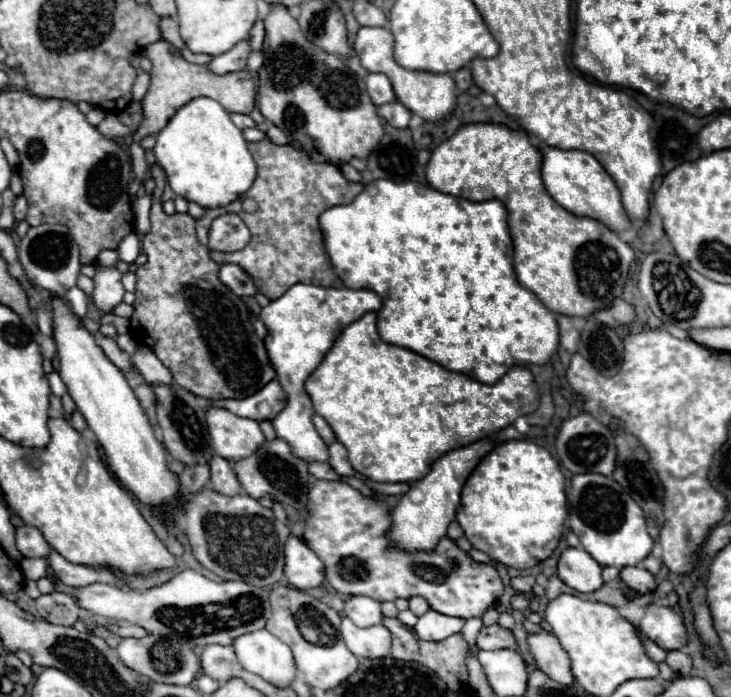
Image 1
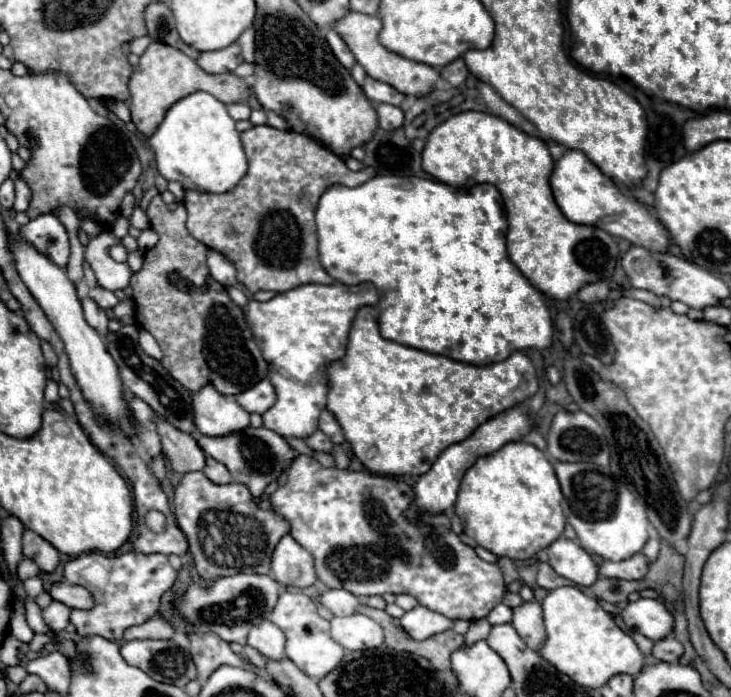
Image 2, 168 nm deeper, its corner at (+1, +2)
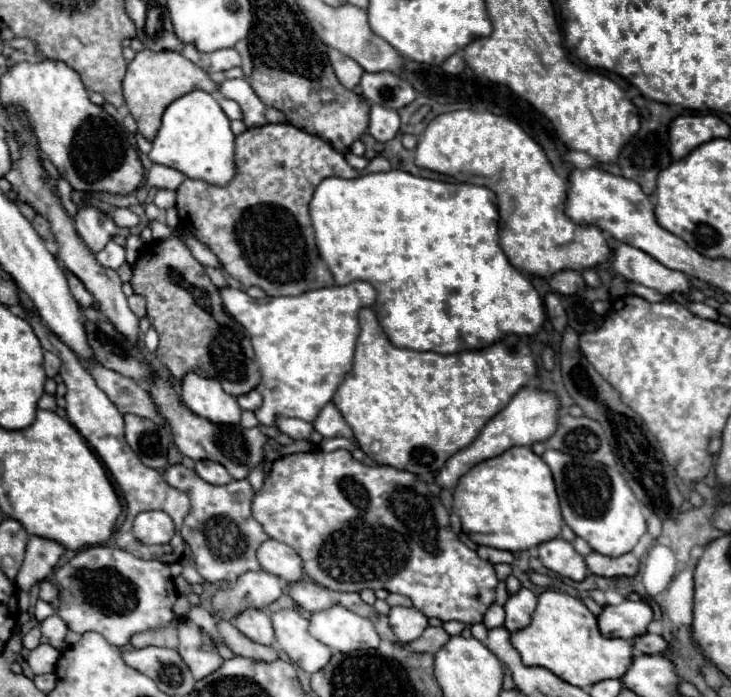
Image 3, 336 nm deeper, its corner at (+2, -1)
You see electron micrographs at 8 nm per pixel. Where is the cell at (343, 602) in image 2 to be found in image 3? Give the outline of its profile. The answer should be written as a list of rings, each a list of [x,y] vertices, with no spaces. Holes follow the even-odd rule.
[[[313,581],[289,583],[289,597],[305,611],[323,611],[333,605],[329,591]]]

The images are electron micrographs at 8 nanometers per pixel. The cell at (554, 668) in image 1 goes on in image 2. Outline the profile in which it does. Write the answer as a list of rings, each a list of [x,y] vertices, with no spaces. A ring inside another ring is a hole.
[[[536,600],[524,602],[520,608],[514,610],[512,626],[516,628],[516,632],[520,634],[520,638],[528,644],[528,648],[540,652],[540,648],[544,644],[546,632],[544,632],[542,606]]]

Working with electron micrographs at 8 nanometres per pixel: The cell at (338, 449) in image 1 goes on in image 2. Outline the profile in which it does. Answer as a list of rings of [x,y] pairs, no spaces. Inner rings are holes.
[[[316,430],[312,436],[308,436],[306,440],[304,440],[312,450],[316,450],[316,452],[328,452],[328,454],[332,454],[332,450],[334,450],[334,444],[332,444],[332,440],[328,440],[328,436],[324,436],[324,432],[320,432],[320,430]]]

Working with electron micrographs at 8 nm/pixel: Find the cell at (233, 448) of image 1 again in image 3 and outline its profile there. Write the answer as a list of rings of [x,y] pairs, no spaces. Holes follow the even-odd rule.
[[[187,373],[181,379],[181,399],[195,415],[213,423],[237,425],[241,419],[241,407],[237,405],[237,399],[227,395],[221,389],[221,383],[215,379]]]

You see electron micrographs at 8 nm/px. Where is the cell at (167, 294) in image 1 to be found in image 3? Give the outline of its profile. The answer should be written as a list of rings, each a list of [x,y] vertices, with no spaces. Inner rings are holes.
[[[179,237],[153,241],[133,265],[133,291],[147,299],[147,317],[159,333],[157,359],[175,379],[189,371],[217,379],[233,397],[239,397],[261,383],[259,365],[247,331],[225,311],[219,289],[205,275],[203,265],[189,253]]]

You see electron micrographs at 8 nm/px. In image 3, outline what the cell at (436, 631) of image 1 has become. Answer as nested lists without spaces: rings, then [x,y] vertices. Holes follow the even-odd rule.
[[[391,607],[387,617],[391,619],[391,629],[395,631],[395,637],[403,643],[415,641],[429,625],[427,617],[413,607]]]

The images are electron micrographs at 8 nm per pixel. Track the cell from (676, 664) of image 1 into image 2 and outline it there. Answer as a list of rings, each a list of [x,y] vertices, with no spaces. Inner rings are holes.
[[[668,636],[654,644],[652,654],[656,660],[662,660],[662,662],[678,662],[680,656],[684,654],[684,646],[674,636]]]

